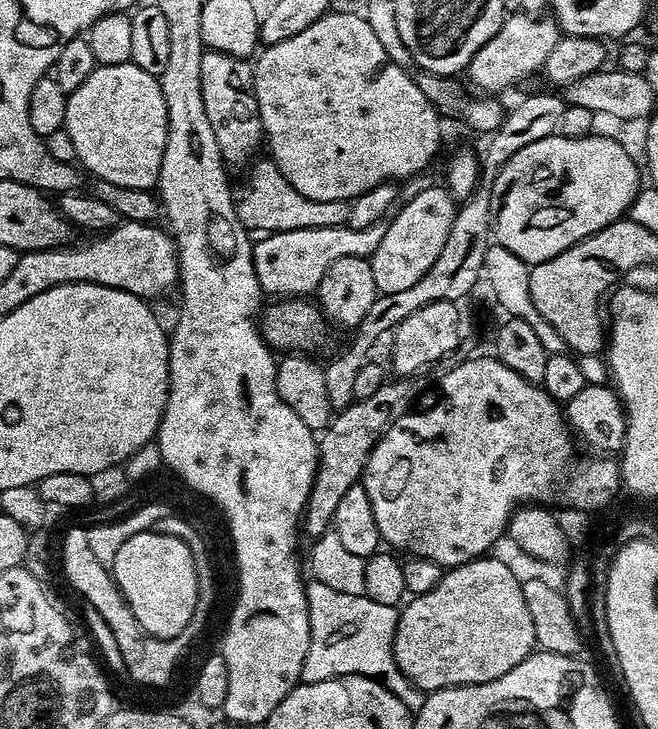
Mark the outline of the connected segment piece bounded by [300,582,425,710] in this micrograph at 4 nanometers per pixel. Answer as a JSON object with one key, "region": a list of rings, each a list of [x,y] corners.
{"region":[[[315,582],[307,585],[310,650],[302,666],[301,681],[326,682],[339,676],[368,676],[413,710],[424,704],[425,693],[408,681],[394,658],[394,634],[400,617],[397,605],[382,606],[366,595],[338,593]]]}

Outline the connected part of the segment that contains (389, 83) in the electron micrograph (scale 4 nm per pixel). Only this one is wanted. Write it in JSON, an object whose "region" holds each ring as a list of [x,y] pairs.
{"region":[[[329,10],[322,18],[318,18],[318,22],[314,22],[310,26],[306,26],[306,30],[294,34],[294,38],[286,38],[286,42],[269,44],[263,51],[254,60],[252,92],[258,102],[258,110],[266,137],[266,148],[272,151],[269,152],[270,159],[278,165],[281,174],[287,178],[290,186],[294,186],[294,190],[298,190],[298,194],[318,202],[334,202],[335,200],[351,202],[364,192],[369,192],[371,188],[377,188],[379,184],[404,182],[409,177],[418,175],[425,171],[430,165],[428,163],[435,158],[436,151],[440,148],[441,114],[427,100],[425,94],[422,94],[413,77],[387,57],[385,50],[382,50],[381,43],[378,42],[377,35],[374,34],[369,23],[363,20],[359,11],[336,12],[336,10]]]}

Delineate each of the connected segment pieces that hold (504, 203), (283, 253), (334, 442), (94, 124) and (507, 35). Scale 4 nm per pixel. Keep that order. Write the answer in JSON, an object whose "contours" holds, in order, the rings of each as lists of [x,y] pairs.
{"contours":[[[[555,134],[542,138],[541,141],[531,142],[519,150],[508,162],[504,168],[500,169],[497,180],[493,184],[491,202],[492,202],[492,227],[494,229],[495,243],[505,247],[506,250],[512,251],[514,255],[525,261],[529,266],[533,264],[541,264],[550,258],[554,258],[558,254],[562,254],[562,250],[566,250],[570,246],[577,244],[579,240],[586,239],[587,236],[593,236],[598,230],[602,230],[606,226],[610,226],[616,220],[621,219],[631,209],[632,204],[636,201],[636,193],[641,191],[642,183],[641,169],[636,168],[634,162],[623,150],[622,146],[610,138],[595,136],[589,134],[582,137],[568,137],[561,134]]],[[[385,223],[375,224],[366,230],[355,231],[348,225],[342,227],[312,227],[310,230],[296,230],[269,233],[261,237],[253,245],[253,260],[255,262],[256,276],[259,278],[261,291],[274,294],[276,298],[300,298],[311,295],[318,287],[328,268],[333,262],[344,256],[371,257],[376,251],[382,238],[385,237]]],[[[408,378],[400,384],[384,384],[377,392],[372,392],[368,397],[357,399],[346,410],[335,413],[328,421],[328,427],[318,436],[318,451],[316,454],[316,477],[308,495],[308,504],[304,507],[302,517],[303,535],[308,535],[309,541],[316,541],[324,532],[329,531],[334,509],[346,490],[361,483],[364,467],[372,447],[378,443],[389,424],[405,411],[404,396],[412,400],[421,395],[419,379]]],[[[129,62],[97,66],[90,78],[86,78],[82,86],[78,86],[78,90],[68,93],[63,131],[70,134],[76,160],[82,165],[83,171],[93,172],[97,181],[105,180],[120,187],[147,190],[157,187],[168,133],[166,102],[162,98],[159,79],[146,74],[146,70],[142,70],[137,64]]],[[[523,11],[513,12],[504,21],[504,25],[474,54],[466,69],[467,83],[473,84],[476,89],[484,94],[501,94],[511,84],[524,80],[527,76],[539,73],[544,67],[546,58],[550,58],[554,46],[558,46],[562,35],[555,19],[537,18],[535,15],[528,15]]]]}

